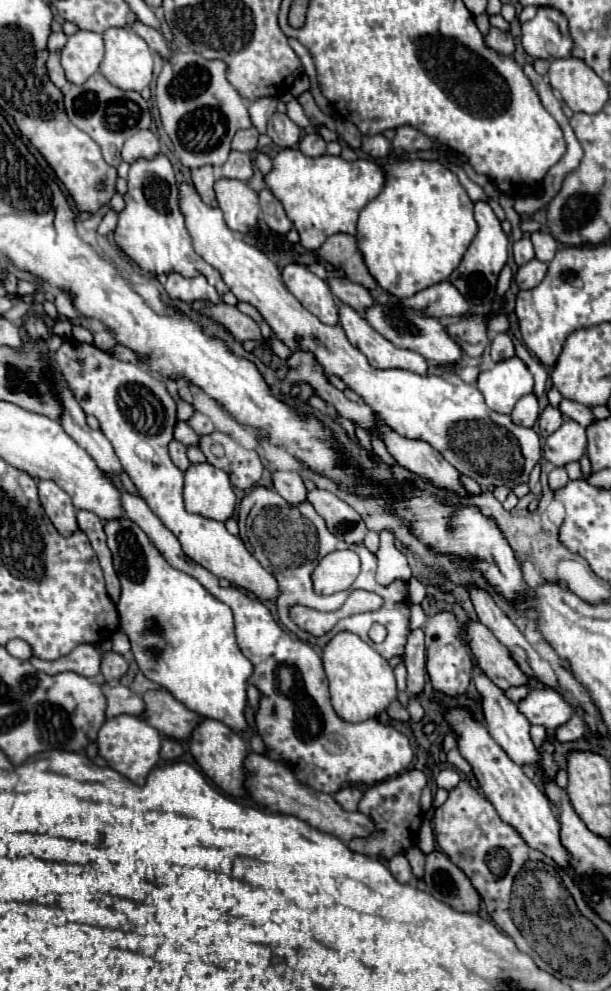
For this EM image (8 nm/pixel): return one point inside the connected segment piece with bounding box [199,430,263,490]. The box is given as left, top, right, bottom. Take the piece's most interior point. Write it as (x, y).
(244, 468)

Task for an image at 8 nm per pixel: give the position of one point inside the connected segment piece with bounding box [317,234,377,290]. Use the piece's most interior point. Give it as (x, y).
(341, 251)

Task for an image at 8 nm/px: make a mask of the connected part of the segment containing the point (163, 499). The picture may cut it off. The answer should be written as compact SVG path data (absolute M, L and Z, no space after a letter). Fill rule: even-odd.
M75 338L63 340L61 348L55 352L55 364L57 364L59 372L63 374L63 380L67 382L67 386L75 394L83 412L93 414L99 420L101 432L113 444L117 458L121 460L121 464L123 464L125 472L129 474L129 478L133 480L133 484L137 486L141 498L161 518L161 522L179 538L183 552L191 560L195 560L197 564L201 564L203 568L213 572L217 578L225 578L233 586L245 588L261 600L273 600L275 602L277 596L279 596L279 584L275 582L275 576L269 574L251 556L251 552L245 548L241 538L229 534L223 522L217 522L217 520L211 520L211 518L205 518L205 516L197 516L197 514L189 514L185 510L185 506L183 506L183 472L171 462L169 452L167 452L167 444L173 440L173 428L177 424L177 418L175 418L175 402L169 396L165 382L159 376L151 374L143 364L121 362L121 360L113 358L109 352L103 352L97 346L79 342Z

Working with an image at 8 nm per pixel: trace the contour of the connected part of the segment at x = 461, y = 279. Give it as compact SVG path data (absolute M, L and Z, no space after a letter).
M477 202L475 204L475 220L479 226L477 236L473 238L471 246L467 248L461 264L453 270L451 274L451 284L471 302L471 304L483 304L489 306L495 298L495 284L501 268L507 262L507 248L509 248L509 238L501 230L501 222L497 220L495 212L487 202Z

